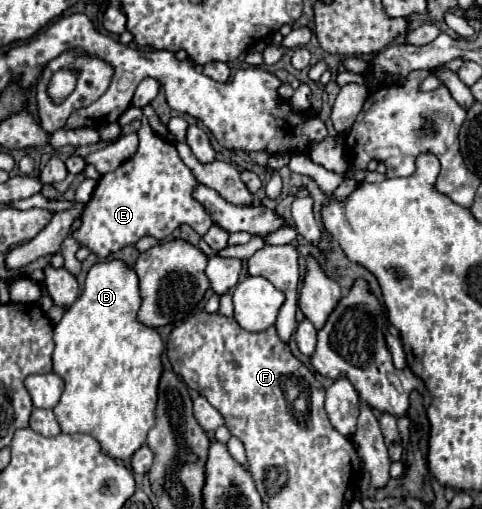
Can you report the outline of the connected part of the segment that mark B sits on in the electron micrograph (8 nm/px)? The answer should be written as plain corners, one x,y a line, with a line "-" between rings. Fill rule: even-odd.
112,259
108,263
96,263
88,271
82,295
64,313
62,321
54,327
54,343
56,343
54,355
52,355
54,373
58,373
66,383
62,397
60,397
58,405
54,407
54,415
56,415
56,419
58,419
58,423
60,423
64,433
88,433
88,435
92,435
102,445
102,451
112,455
114,459
128,459
136,449
140,449
144,445
146,433
154,425
154,409
156,409
156,399
158,399
158,381
162,377
162,359
160,357
162,357
162,351
164,351
164,343
162,343
162,339
160,339
156,329
146,327
144,323
138,321
138,309
140,309
140,295
138,295
138,275
136,275
136,271
132,267
128,267
124,261
120,261
120,259

